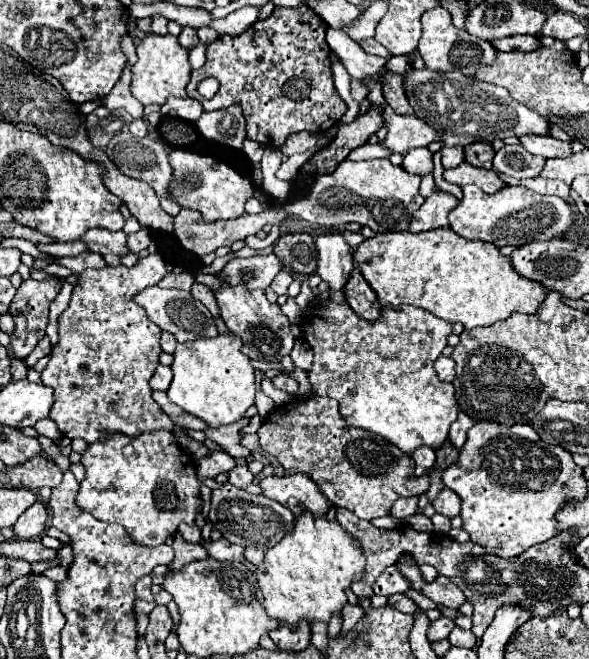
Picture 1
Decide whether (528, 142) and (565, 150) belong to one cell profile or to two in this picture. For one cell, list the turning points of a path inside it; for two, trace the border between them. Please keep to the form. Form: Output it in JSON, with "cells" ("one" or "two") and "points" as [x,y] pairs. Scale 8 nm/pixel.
{"cells":"one","points":[[547,149]]}

